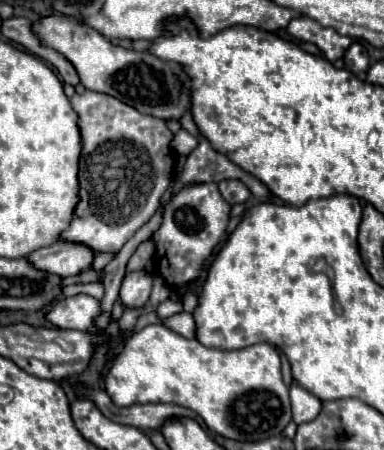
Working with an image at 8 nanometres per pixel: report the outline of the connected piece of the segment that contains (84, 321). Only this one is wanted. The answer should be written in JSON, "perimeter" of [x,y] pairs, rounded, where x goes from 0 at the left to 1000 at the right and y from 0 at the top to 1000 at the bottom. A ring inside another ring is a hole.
{"perimeter":[[[201,653],[169,667],[154,667],[128,693],[122,711],[148,729],[227,733],[258,698],[258,671],[227,653]]]}

